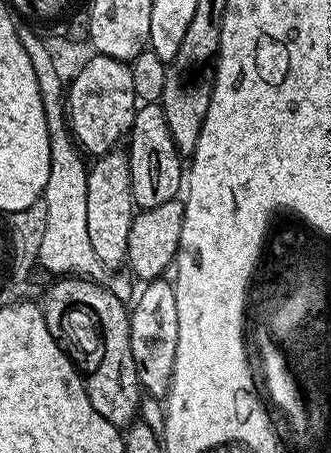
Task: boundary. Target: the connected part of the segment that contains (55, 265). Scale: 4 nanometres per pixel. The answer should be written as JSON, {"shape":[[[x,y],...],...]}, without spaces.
{"shape":[[[19,24],[17,37],[20,38],[20,43],[28,53],[35,70],[50,138],[50,168],[48,185],[44,192],[48,207],[48,223],[45,226],[44,241],[40,244],[37,262],[44,270],[51,271],[54,277],[98,277],[98,274],[103,274],[104,268],[96,253],[92,253],[92,241],[88,241],[88,163],[87,160],[82,160],[83,152],[68,126],[64,82],[56,74],[41,36],[38,37],[28,26]]]}

